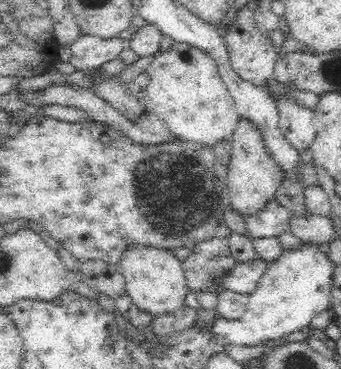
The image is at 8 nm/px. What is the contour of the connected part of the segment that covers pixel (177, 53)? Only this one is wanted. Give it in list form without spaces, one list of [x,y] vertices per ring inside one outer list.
[[[174,42],[167,50],[155,55],[145,73],[148,74],[147,109],[166,124],[168,131],[173,136],[180,140],[194,141],[206,146],[213,146],[218,141],[227,143],[241,117],[211,54],[189,43]]]

